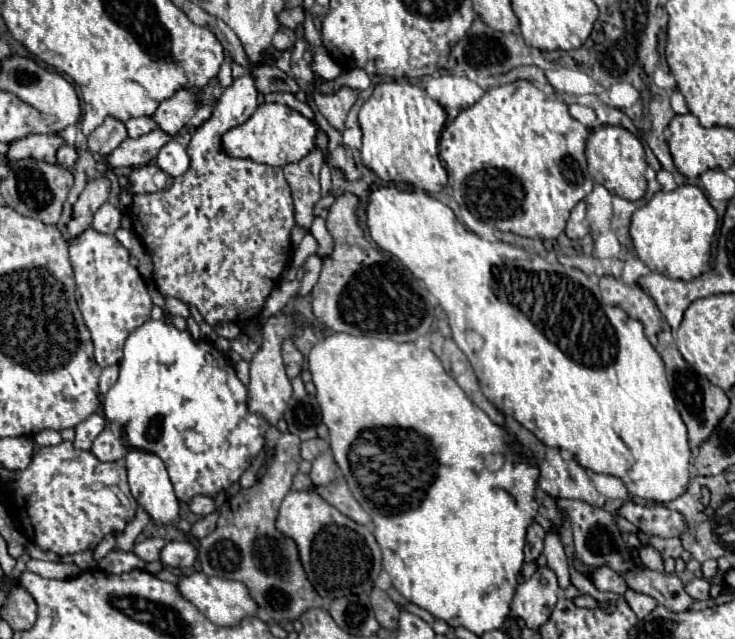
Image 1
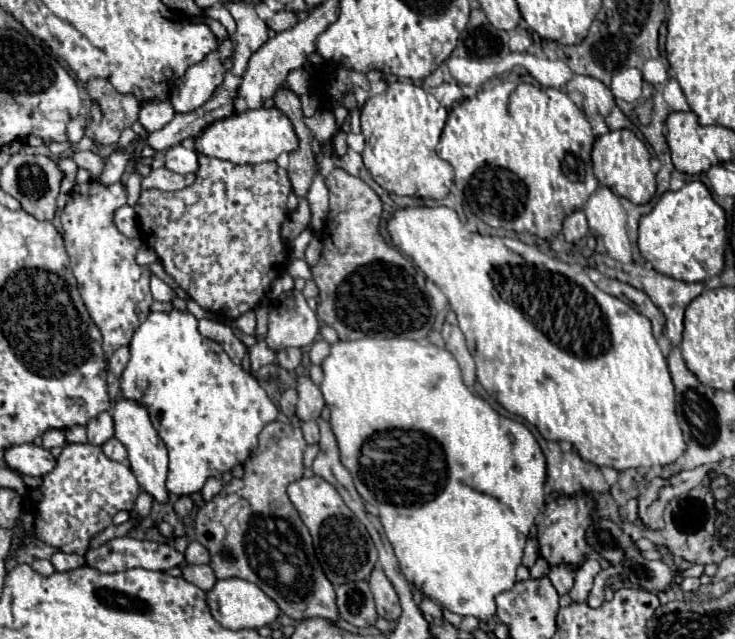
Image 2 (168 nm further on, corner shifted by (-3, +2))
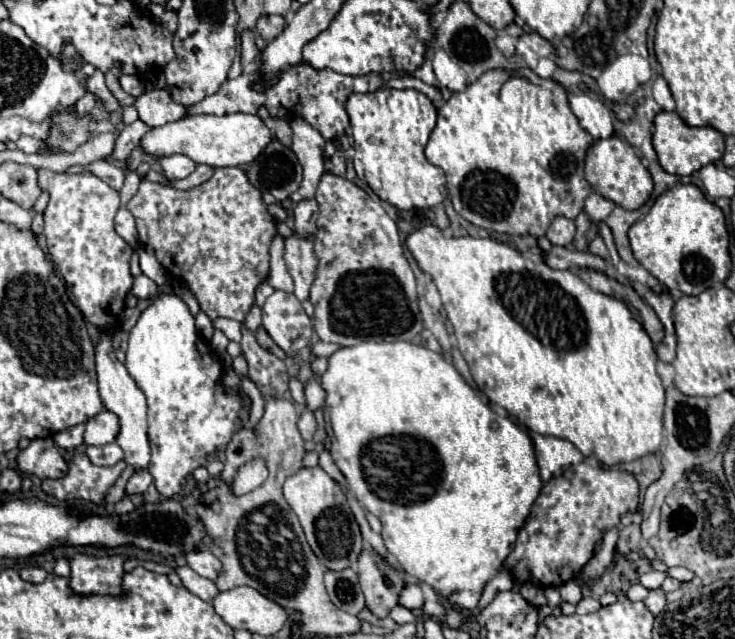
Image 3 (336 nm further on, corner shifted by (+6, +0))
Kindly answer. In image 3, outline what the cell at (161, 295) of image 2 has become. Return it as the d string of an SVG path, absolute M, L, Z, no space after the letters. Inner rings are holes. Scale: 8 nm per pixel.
M137 276L131 292L133 292L139 300L153 298L153 296L157 296L157 284L155 284L151 278L147 278L147 276Z

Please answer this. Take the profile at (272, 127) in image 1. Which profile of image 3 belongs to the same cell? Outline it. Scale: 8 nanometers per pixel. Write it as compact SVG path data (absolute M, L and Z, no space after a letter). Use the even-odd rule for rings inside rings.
M225 114L225 116L185 116L177 122L151 128L143 138L141 146L153 156L171 156L185 154L197 164L207 164L213 168L219 166L245 166L253 162L265 146L273 140L273 132L265 126L259 116L253 114Z

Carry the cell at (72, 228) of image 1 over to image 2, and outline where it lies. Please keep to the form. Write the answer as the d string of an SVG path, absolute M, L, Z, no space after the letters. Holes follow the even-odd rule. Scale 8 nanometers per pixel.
M126 148L112 152L112 154L108 156L106 168L104 168L104 172L102 172L102 176L100 176L98 180L100 180L102 184L120 182L120 178L122 178L122 174L124 174L124 170L126 170L126 166L128 166L130 160L132 160L132 156L130 156L130 152L128 152Z

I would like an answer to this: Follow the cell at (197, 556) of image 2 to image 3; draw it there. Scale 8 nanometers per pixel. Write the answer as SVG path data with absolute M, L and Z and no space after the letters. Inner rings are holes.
M199 548L187 554L187 564L201 576L215 580L219 570L221 570L221 562L217 562L217 558L213 558L213 554L207 548Z

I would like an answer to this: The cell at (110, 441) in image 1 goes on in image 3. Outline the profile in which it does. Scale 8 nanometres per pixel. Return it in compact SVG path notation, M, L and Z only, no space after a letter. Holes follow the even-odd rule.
M111 442L105 446L89 446L87 456L95 466L113 466L123 460L123 450L115 442Z

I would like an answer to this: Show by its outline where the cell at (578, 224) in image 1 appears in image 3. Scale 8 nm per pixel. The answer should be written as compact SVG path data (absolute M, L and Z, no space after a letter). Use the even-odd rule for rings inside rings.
M553 218L549 230L547 230L547 238L553 246L569 246L573 242L575 236L575 222L569 218Z

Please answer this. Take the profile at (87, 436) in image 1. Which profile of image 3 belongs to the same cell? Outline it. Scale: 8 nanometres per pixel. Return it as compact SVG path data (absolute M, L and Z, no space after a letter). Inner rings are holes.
M103 410L87 422L83 440L87 446L103 446L113 442L115 436L117 436L117 416Z

